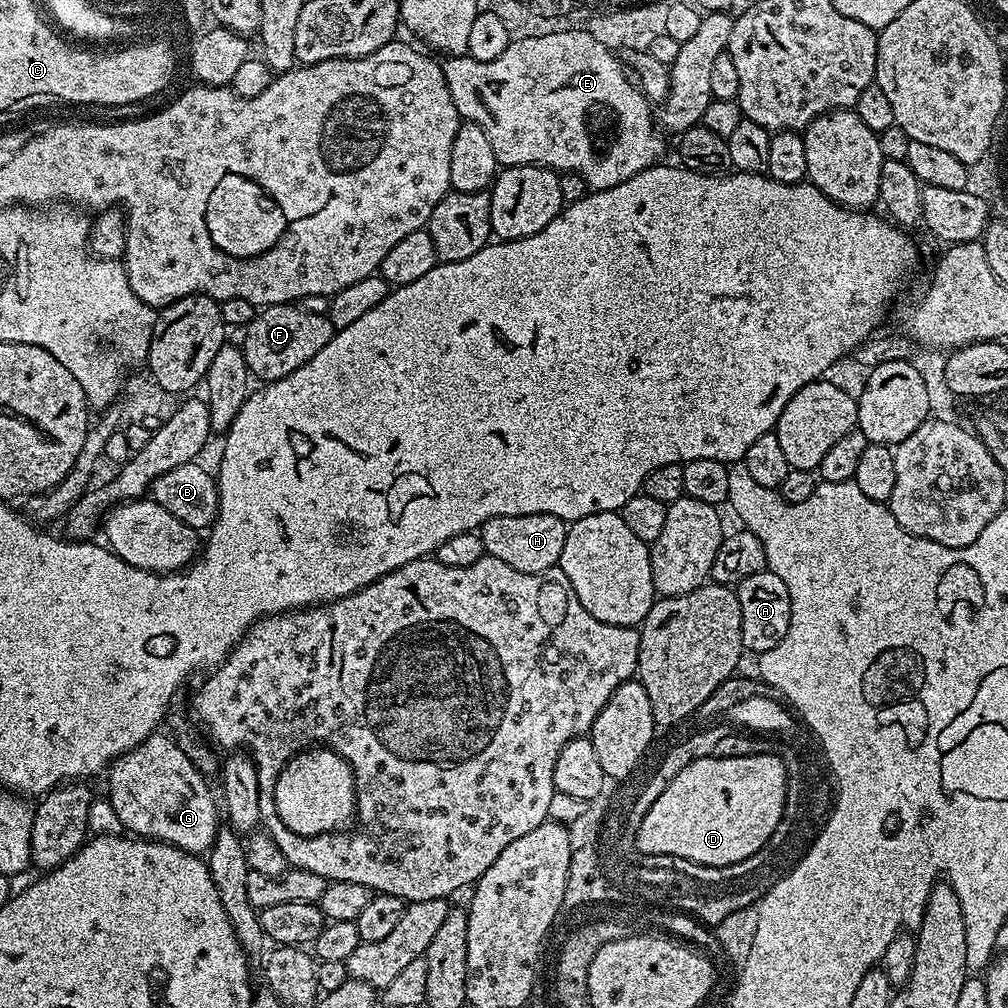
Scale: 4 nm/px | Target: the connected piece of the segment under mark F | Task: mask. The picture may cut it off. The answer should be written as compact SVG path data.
M270 304L261 307L255 318L246 326L242 347L246 366L253 377L260 382L271 382L286 378L298 366L306 366L326 342L330 342L334 329L323 311L307 312L304 306Z

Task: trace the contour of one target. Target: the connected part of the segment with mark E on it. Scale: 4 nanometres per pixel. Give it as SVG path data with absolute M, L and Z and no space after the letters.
M573 26L564 33L543 35L542 38L513 40L506 46L506 50L502 50L502 54L498 54L498 58L494 58L494 62L478 62L467 54L462 56L449 55L445 60L448 61L443 61L442 67L446 78L446 86L450 90L450 98L454 98L454 106L458 110L461 121L482 126L486 139L494 149L494 158L497 165L504 168L513 168L519 164L537 164L543 168L550 168L557 174L573 172L587 182L589 189L599 190L610 186L618 186L622 182L626 182L626 178L634 178L634 174L651 168L663 157L660 155L664 152L663 138L665 139L665 137L654 119L653 105L648 97L640 91L639 87L633 83L629 73L627 71L624 71L625 73L620 72L620 68L622 69L621 57L613 49L592 38L583 27Z

